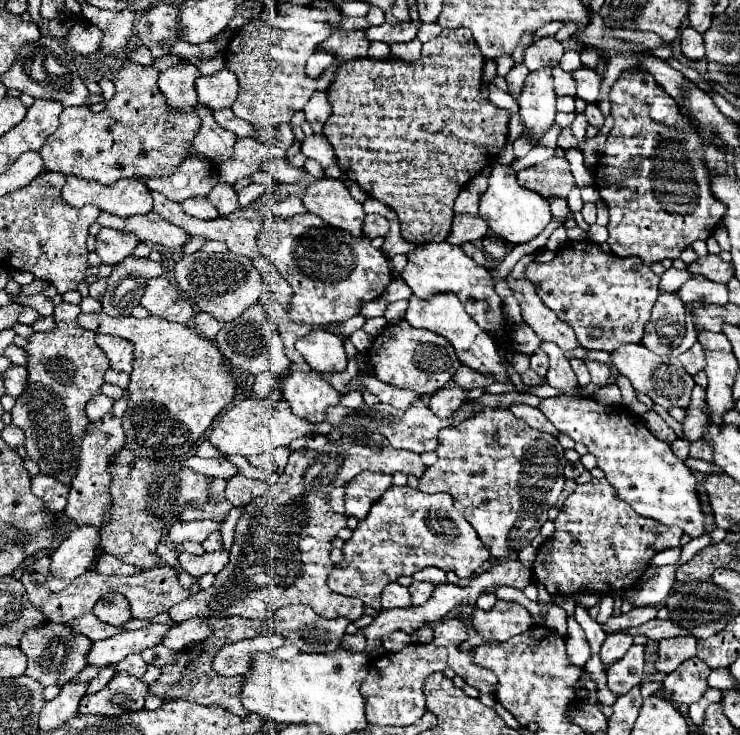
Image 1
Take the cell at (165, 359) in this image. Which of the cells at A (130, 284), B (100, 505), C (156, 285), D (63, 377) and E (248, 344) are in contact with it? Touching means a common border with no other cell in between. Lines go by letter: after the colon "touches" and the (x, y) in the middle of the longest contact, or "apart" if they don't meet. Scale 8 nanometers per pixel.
A: touches (114, 316)
B: touches (121, 422)
C: touches (167, 319)
D: touches (84, 327)
E: touches (219, 351)

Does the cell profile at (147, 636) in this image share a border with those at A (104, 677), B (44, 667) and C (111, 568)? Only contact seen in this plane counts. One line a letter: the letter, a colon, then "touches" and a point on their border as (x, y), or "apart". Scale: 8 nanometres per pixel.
A: touches (108, 664)
B: touches (88, 653)
C: apart

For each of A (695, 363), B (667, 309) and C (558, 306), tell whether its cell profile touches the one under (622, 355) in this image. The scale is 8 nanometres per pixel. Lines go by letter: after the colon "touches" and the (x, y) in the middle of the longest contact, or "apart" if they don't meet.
A: touches (683, 367)
B: touches (651, 350)
C: touches (625, 345)

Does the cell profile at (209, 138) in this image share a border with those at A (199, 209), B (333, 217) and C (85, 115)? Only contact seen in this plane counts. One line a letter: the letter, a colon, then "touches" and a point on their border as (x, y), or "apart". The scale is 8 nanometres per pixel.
A: apart
B: apart
C: touches (198, 127)

